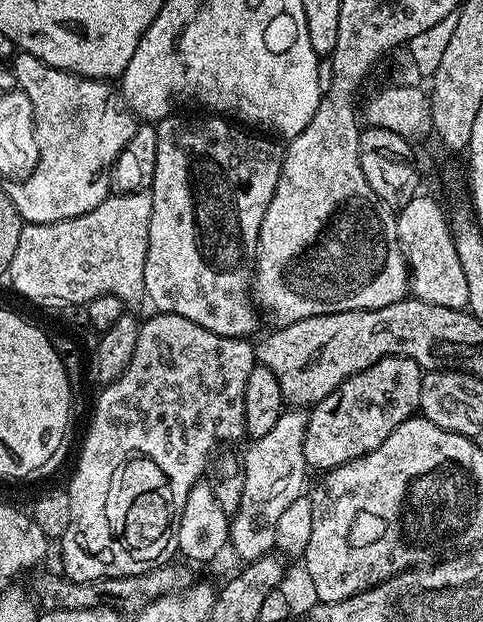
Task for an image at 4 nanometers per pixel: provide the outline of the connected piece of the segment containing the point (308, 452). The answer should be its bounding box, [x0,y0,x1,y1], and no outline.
[303,356,423,470]

